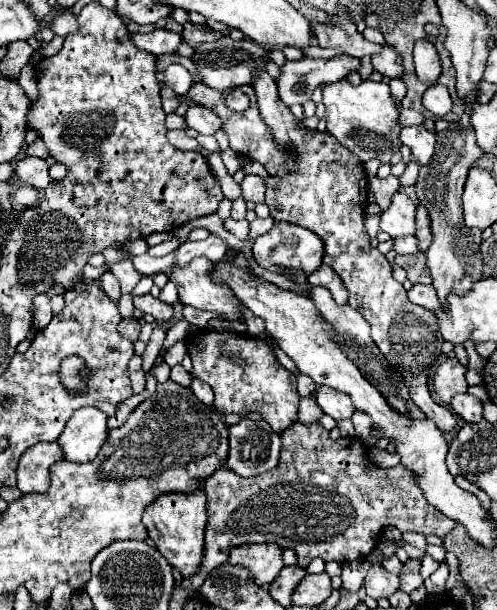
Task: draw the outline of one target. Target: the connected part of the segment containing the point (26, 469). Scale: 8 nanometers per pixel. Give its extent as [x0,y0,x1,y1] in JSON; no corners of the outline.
[16,441,64,493]

